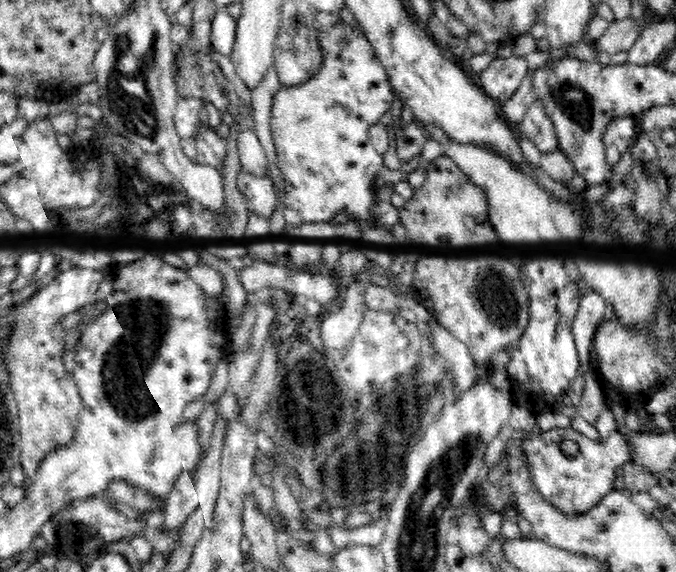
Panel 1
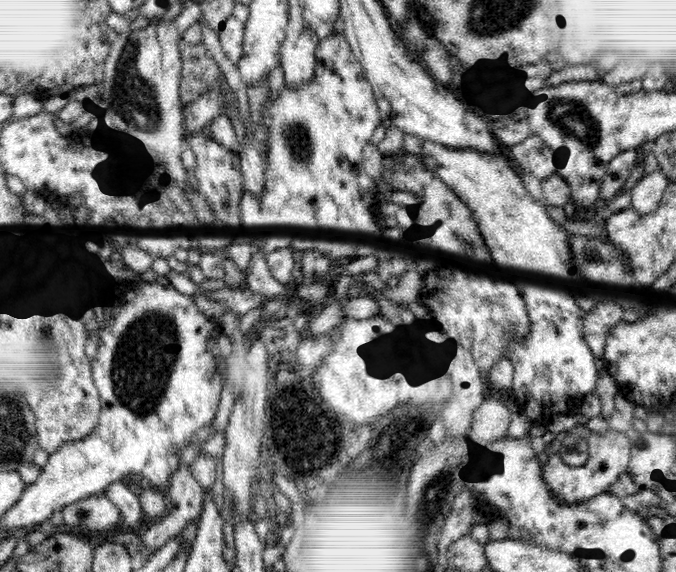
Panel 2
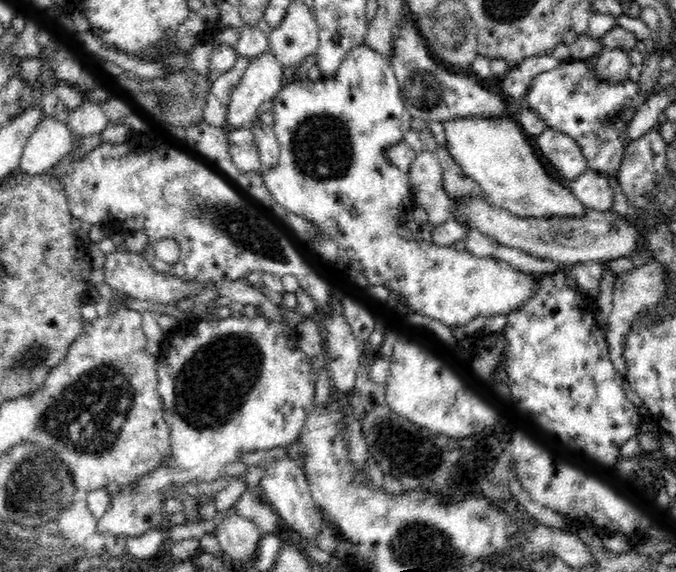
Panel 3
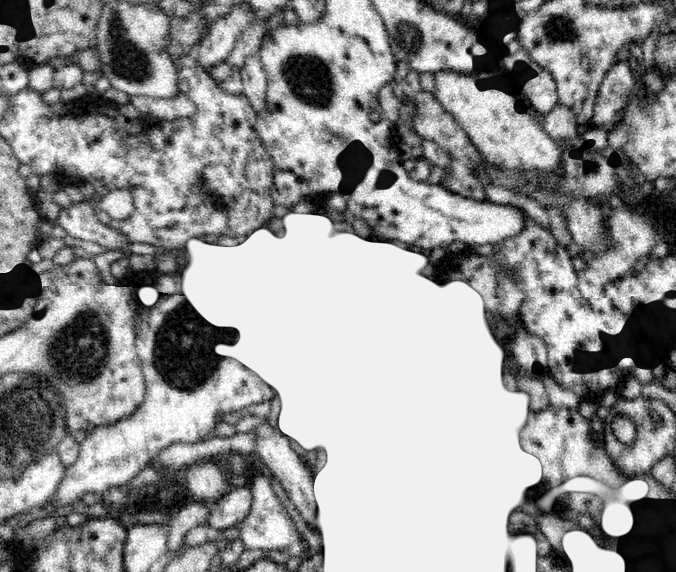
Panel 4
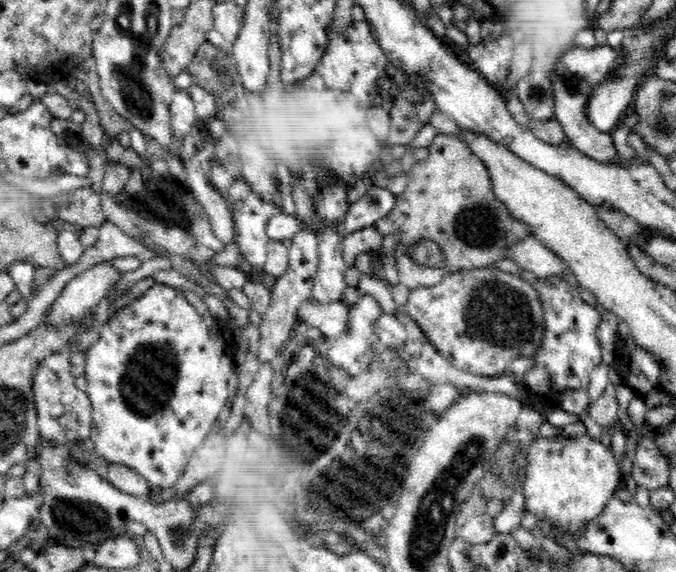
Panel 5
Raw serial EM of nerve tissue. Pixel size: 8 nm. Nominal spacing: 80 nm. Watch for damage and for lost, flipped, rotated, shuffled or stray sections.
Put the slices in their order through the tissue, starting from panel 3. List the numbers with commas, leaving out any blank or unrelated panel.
3, 4, 2, 1, 5

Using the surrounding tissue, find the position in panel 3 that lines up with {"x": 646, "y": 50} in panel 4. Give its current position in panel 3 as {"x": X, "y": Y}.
{"x": 670, "y": 115}

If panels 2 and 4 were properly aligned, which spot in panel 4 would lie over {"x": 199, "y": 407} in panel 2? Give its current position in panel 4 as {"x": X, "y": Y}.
{"x": 252, "y": 385}

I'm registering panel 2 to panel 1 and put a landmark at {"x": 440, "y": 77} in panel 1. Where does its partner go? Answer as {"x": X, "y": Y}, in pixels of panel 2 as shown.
{"x": 428, "y": 97}

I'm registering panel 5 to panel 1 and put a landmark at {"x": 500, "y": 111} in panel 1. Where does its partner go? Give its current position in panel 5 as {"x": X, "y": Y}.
{"x": 493, "y": 89}

